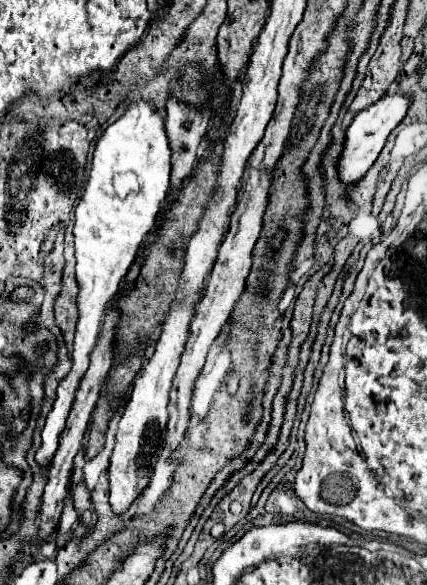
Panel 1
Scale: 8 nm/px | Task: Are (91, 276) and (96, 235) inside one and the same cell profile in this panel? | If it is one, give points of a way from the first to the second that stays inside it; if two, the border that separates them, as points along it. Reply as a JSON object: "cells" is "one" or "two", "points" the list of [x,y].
{"cells":"one","points":[[97,256]]}

